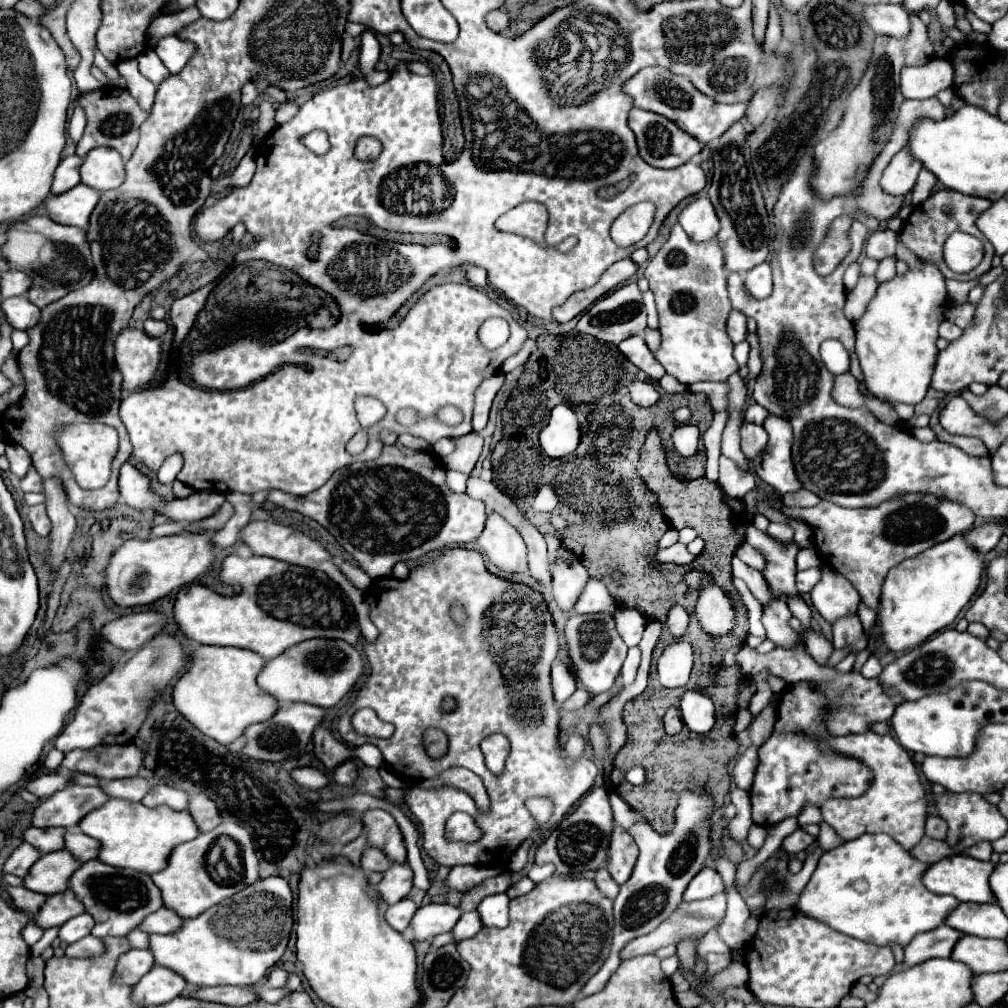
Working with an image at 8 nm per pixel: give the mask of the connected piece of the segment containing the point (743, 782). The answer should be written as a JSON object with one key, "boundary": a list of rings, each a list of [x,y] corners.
{"boundary":[[[751,745],[735,763],[735,769],[733,769],[733,781],[737,783],[739,789],[745,789],[749,791],[751,783],[753,783],[753,773],[757,769],[758,765],[758,748],[755,745]]]}

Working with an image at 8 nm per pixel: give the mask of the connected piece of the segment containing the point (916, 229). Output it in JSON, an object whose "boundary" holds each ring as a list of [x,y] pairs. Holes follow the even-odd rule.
{"boundary":[[[943,189],[943,191],[937,191],[933,193],[925,203],[921,203],[919,207],[915,207],[915,211],[911,213],[911,217],[903,223],[903,229],[901,229],[901,243],[913,251],[919,259],[923,261],[929,261],[929,263],[935,263],[939,267],[939,271],[945,275],[945,279],[957,279],[957,281],[973,281],[973,279],[979,279],[985,271],[991,269],[991,259],[993,259],[993,247],[991,243],[985,239],[985,235],[975,227],[975,219],[987,209],[991,207],[991,201],[989,199],[983,199],[983,197],[971,197],[971,195],[963,195],[959,191],[951,191],[951,189]],[[955,231],[963,231],[963,233],[969,233],[973,237],[977,237],[983,245],[985,245],[985,255],[983,255],[983,261],[979,263],[979,267],[975,267],[973,271],[969,273],[963,273],[963,275],[957,275],[953,271],[947,269],[947,265],[943,263],[943,243],[945,239],[955,233]]]}

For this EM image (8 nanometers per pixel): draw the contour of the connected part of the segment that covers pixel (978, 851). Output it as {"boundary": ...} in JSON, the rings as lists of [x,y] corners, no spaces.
{"boundary":[[[981,841],[975,847],[969,847],[965,853],[971,855],[971,857],[975,857],[975,859],[979,859],[979,861],[989,861],[989,857],[993,853],[993,847],[991,847],[989,841]]]}

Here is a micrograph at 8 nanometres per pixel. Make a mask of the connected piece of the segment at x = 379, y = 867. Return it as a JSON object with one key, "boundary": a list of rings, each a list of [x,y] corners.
{"boundary":[[[367,847],[367,849],[363,851],[363,857],[361,857],[361,867],[367,869],[367,871],[385,873],[385,871],[391,867],[391,861],[383,855],[383,851]]]}

